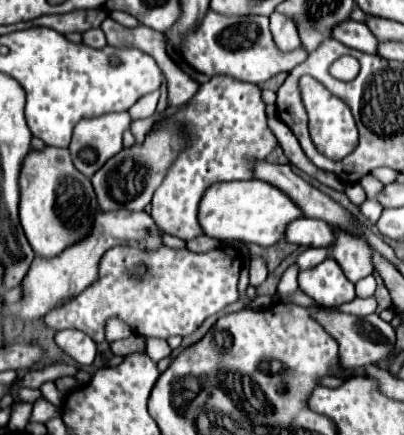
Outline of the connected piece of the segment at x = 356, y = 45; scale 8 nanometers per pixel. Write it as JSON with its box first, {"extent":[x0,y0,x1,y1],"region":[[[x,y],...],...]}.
{"extent":[333,19,377,55],"region":[[[353,19],[343,21],[341,25],[337,25],[337,29],[333,29],[333,37],[351,49],[359,49],[371,55],[377,53],[377,39],[365,23],[357,23]]]}

